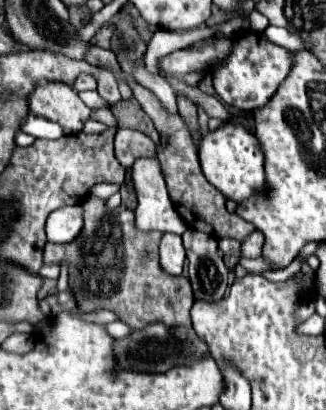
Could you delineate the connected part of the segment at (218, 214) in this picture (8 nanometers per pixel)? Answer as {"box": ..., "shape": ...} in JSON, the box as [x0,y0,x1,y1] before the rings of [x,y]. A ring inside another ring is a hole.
{"box":[124,75,254,241],"shape":[[[124,75],[124,79],[128,81],[128,85],[134,91],[134,97],[142,105],[142,109],[152,117],[156,129],[170,135],[168,137],[168,147],[158,153],[158,159],[160,159],[160,165],[162,165],[162,173],[164,173],[164,179],[166,179],[166,185],[168,185],[170,199],[172,199],[176,211],[180,213],[180,217],[186,221],[188,227],[196,227],[198,231],[204,231],[208,235],[234,237],[234,239],[242,241],[248,233],[254,231],[254,225],[244,221],[244,219],[240,219],[236,213],[228,213],[226,197],[212,183],[208,183],[208,179],[202,175],[196,145],[192,143],[190,133],[188,133],[184,121],[182,121],[182,117],[180,115],[176,115],[176,117],[166,115],[166,111],[162,109],[160,101],[156,99],[156,103],[154,103],[154,93],[152,91],[144,89],[142,85],[138,85],[128,75]]]}

